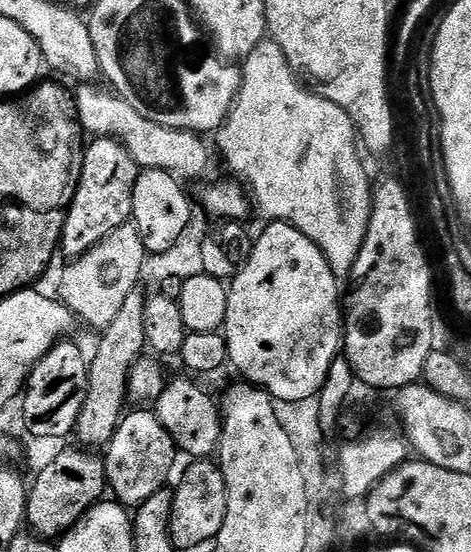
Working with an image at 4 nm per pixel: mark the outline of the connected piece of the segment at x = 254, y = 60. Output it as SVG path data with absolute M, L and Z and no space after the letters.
M271 40L257 44L254 52L243 59L240 91L220 125L220 154L234 173L241 174L236 176L246 183L265 219L288 222L298 228L298 232L302 232L302 236L310 239L326 256L337 279L344 280L352 273L368 231L374 186L371 181L368 183L368 174L360 163L358 135L350 116L346 116L338 104L330 104L330 100L318 97L307 85L300 83L299 86L296 81L297 75L280 45Z

